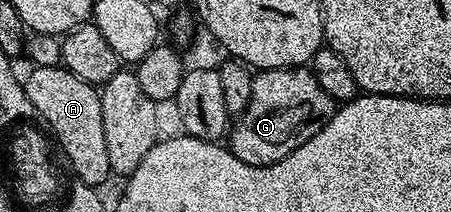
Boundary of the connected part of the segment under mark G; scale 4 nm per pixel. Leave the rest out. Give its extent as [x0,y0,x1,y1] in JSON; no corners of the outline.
[227,68,338,166]

